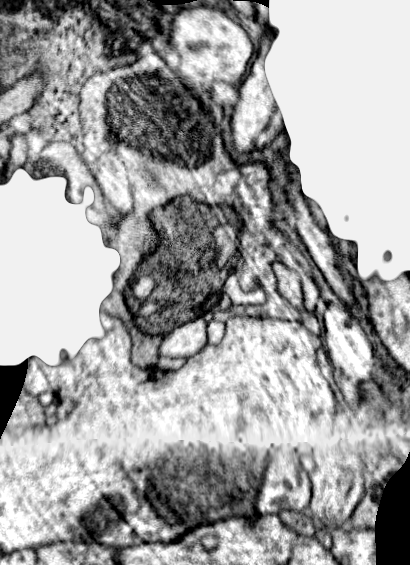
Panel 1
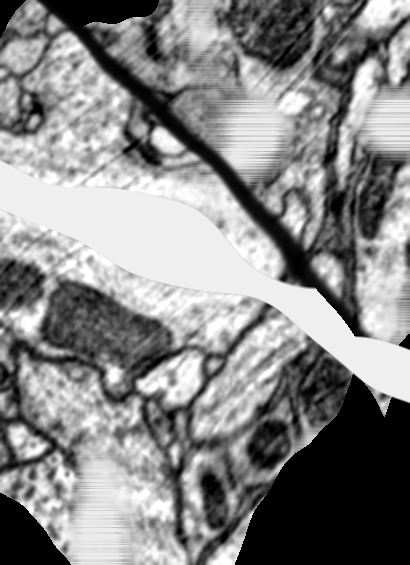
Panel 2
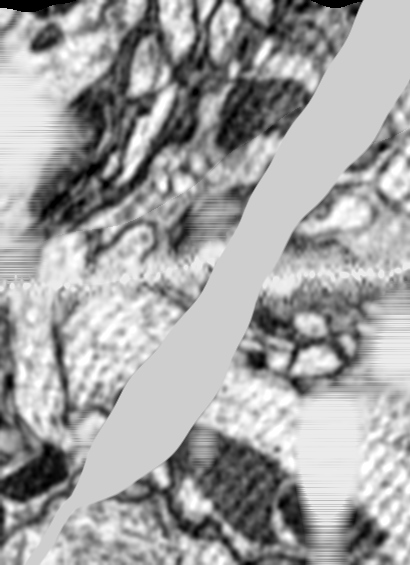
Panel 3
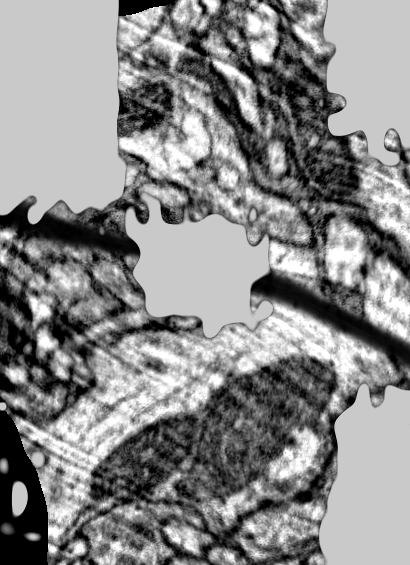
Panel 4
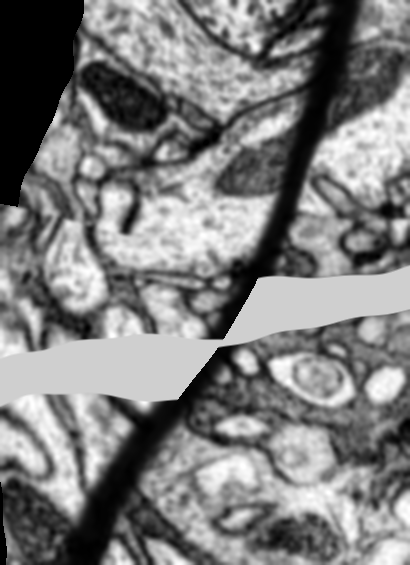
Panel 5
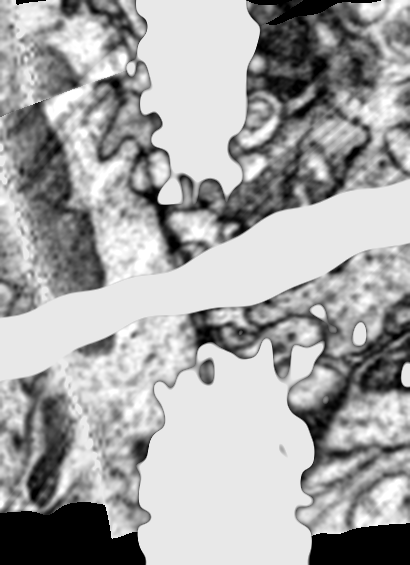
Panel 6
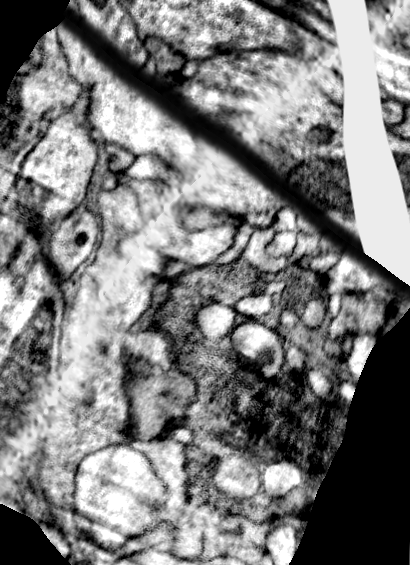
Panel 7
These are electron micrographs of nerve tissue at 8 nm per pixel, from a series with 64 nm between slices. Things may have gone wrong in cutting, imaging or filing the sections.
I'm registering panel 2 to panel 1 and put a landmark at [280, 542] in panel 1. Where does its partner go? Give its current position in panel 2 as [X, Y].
[131, 425]

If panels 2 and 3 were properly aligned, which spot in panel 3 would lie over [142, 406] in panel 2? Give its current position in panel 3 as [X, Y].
[155, 494]

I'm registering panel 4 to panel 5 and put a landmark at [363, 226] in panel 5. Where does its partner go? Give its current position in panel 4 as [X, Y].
[87, 338]

